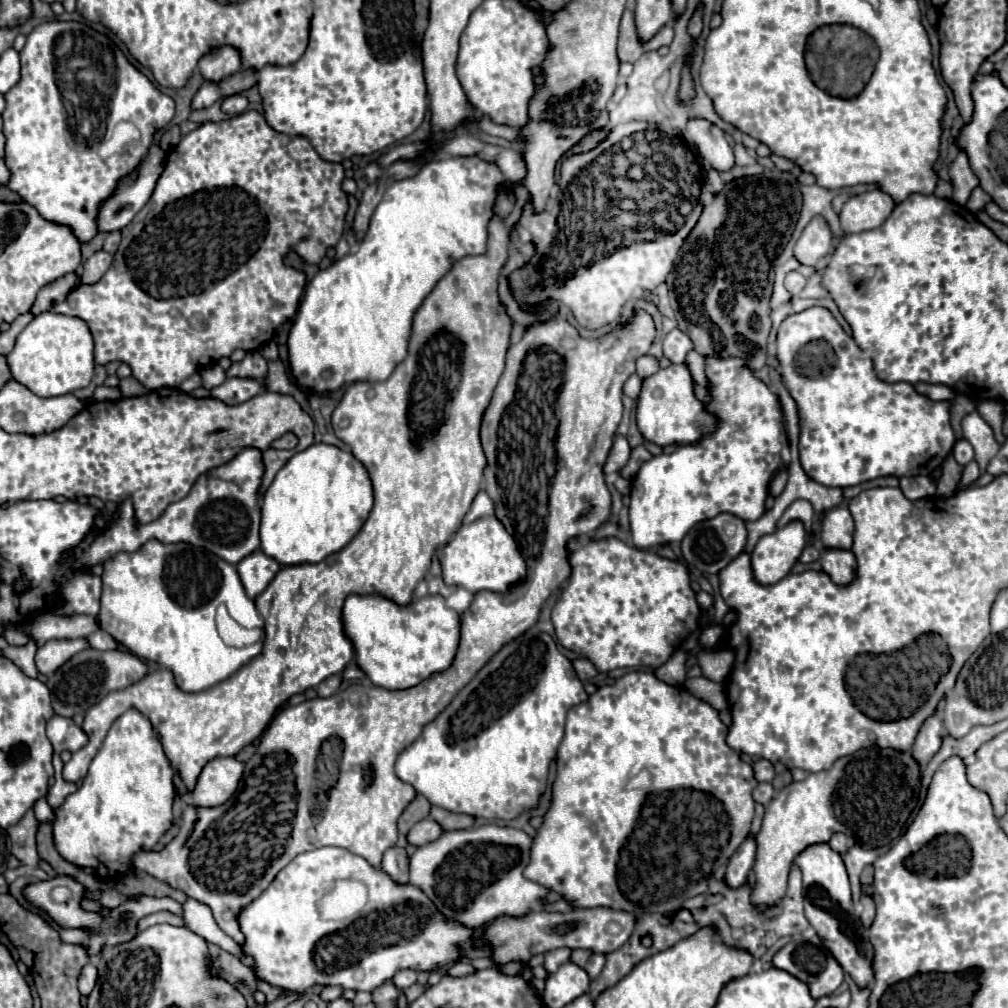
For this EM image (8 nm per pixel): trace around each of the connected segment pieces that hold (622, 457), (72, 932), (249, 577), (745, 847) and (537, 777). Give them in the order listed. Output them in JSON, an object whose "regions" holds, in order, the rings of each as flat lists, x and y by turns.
{"regions":[[[616,436,614,438,614,444,612,444,612,450,608,454,608,460,604,464,604,472,606,474,612,474,612,472,620,472,620,468,628,462,628,456,630,456,630,446,628,446,628,440,624,436]],[[60,926,58,928,60,936,62,936,62,942,88,942,90,938,90,930,88,928,66,928,66,926]],[[254,550,250,556,242,558,236,564,236,570,240,574,246,594,250,598,256,598,276,576,276,572,280,570,280,564,274,558,266,556,262,550]],[[744,840,742,846,738,848,738,852,734,852,734,856,728,862,726,876,724,876,726,886,730,886,730,888,744,886,744,882,748,880,748,874,752,870,752,864,754,864,754,854,756,854,756,842]],[[532,626,520,638,506,644,452,702,424,726,420,738,398,756,396,774,400,780,412,784,418,794,426,796,430,804,446,808,448,812,488,820,512,820,520,812,536,806,538,796,546,788,548,764,556,758,556,748,564,736,566,712,586,700,586,696,572,662,558,652,556,640]]]}

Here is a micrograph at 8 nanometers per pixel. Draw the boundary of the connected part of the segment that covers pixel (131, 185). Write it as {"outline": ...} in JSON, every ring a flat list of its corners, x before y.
{"outline":[[152,146,146,160,128,176,124,176,110,200,100,208,98,230,112,232,122,230,150,200,154,184,164,168,164,152]]}

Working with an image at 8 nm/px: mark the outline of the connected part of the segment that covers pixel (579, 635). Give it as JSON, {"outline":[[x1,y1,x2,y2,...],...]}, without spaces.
{"outline":[[574,538,566,544,566,550,572,574,552,608,556,640,564,648,588,658,598,672,626,666,658,668,698,628,700,606,696,602,694,590,690,588,688,570,682,562,652,556,650,552,628,546,618,538,588,540,586,544,580,544,580,540]]}

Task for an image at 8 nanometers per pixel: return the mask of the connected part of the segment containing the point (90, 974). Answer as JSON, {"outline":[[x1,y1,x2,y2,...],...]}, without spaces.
{"outline":[[86,964,80,972,80,978,78,978,78,990,80,994,88,996,96,984,96,978,98,978,98,972,96,972,96,966,94,964]]}

